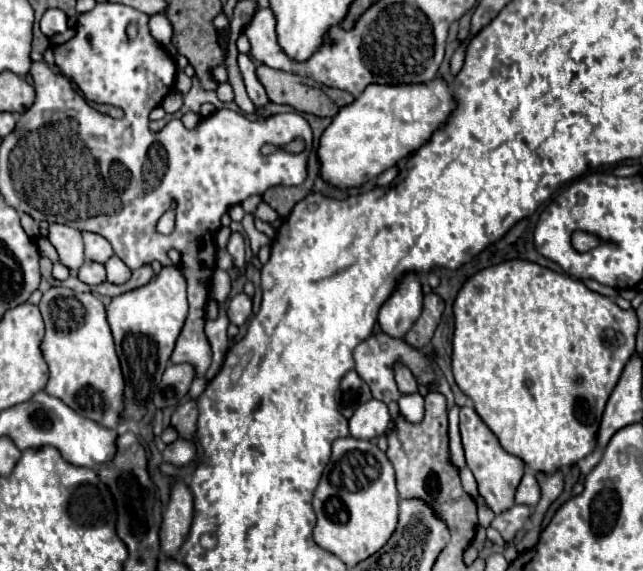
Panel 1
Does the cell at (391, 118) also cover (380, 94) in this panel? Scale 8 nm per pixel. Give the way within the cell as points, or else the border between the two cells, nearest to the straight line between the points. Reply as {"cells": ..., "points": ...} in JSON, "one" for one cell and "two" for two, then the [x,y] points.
{"cells":"one","points":[[385,105]]}

